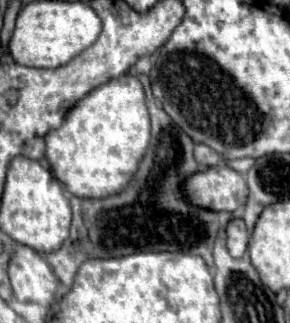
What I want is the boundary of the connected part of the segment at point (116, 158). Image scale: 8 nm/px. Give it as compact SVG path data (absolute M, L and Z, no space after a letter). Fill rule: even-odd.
M124 74L94 88L66 116L58 130L46 134L46 158L54 176L78 198L108 198L120 194L132 180L150 142L150 116L142 84Z

